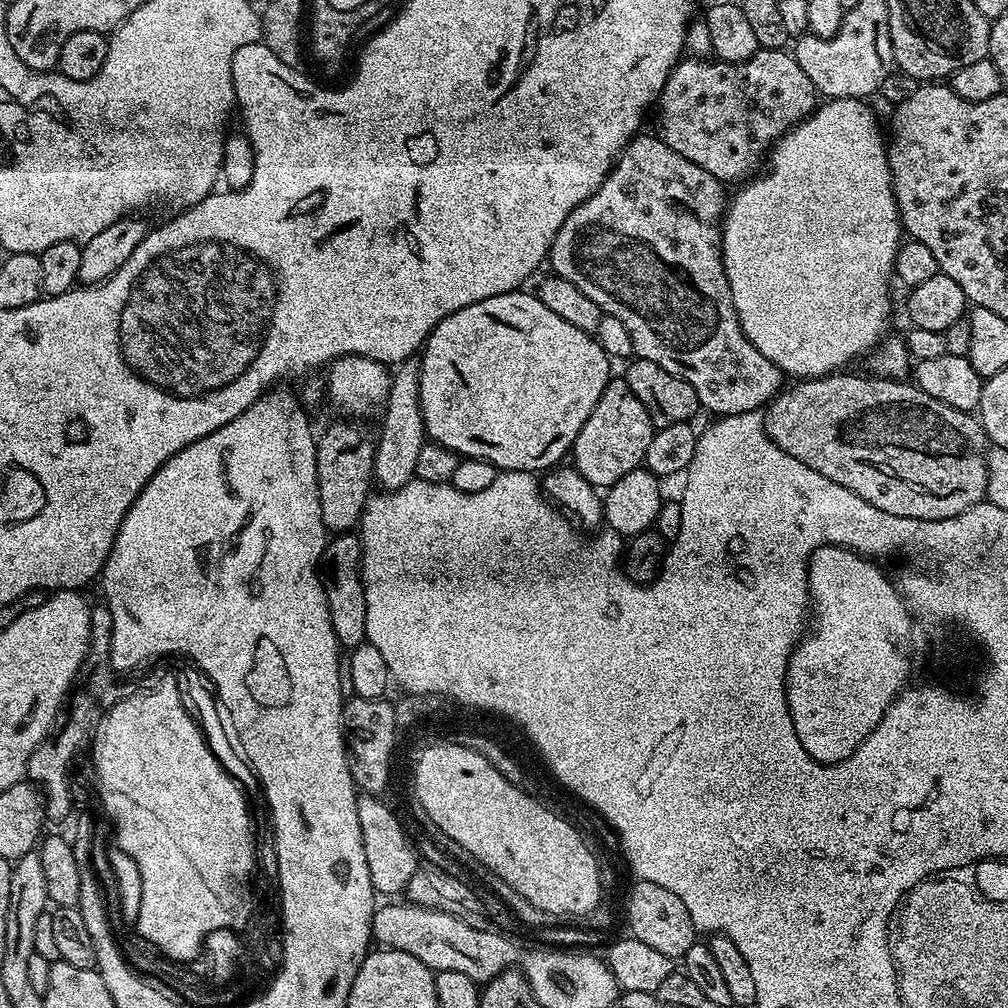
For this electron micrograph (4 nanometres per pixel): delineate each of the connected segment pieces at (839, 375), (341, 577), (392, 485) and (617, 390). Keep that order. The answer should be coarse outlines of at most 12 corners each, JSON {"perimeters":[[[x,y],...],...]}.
{"perimeters":[[[841,370],[764,412],[790,458],[902,518],[988,495],[990,441],[915,382]],[[359,535],[324,547],[320,583],[336,643],[366,640]],[[420,366],[391,373],[375,441],[375,483],[414,479],[426,443]],[[623,378],[609,379],[573,442],[597,490],[645,463],[654,425]]]}

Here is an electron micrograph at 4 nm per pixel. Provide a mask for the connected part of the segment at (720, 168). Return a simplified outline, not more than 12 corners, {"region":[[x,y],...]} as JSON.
{"region":[[795,55],[681,59],[658,135],[718,181],[755,177],[818,107]]}

